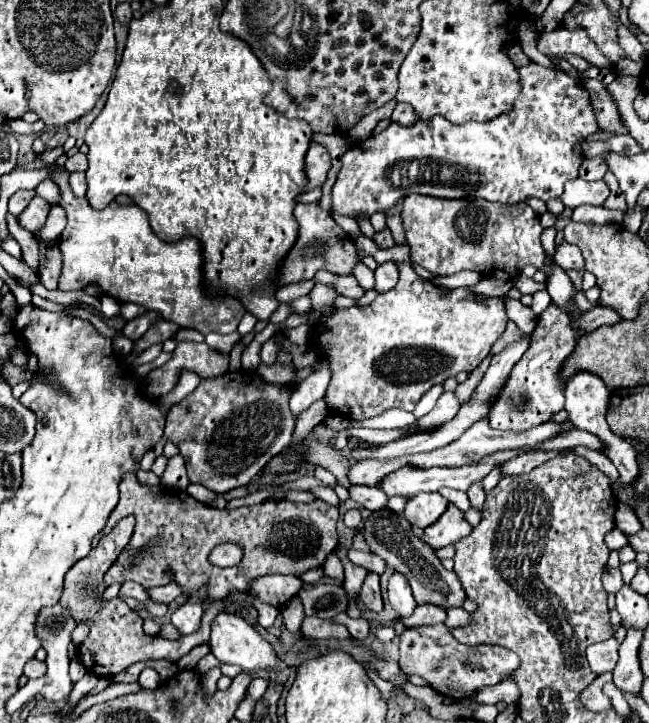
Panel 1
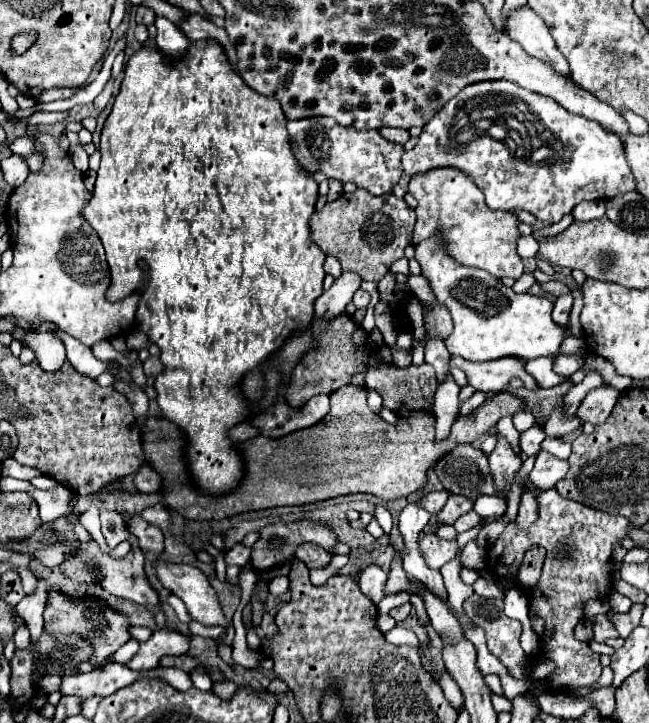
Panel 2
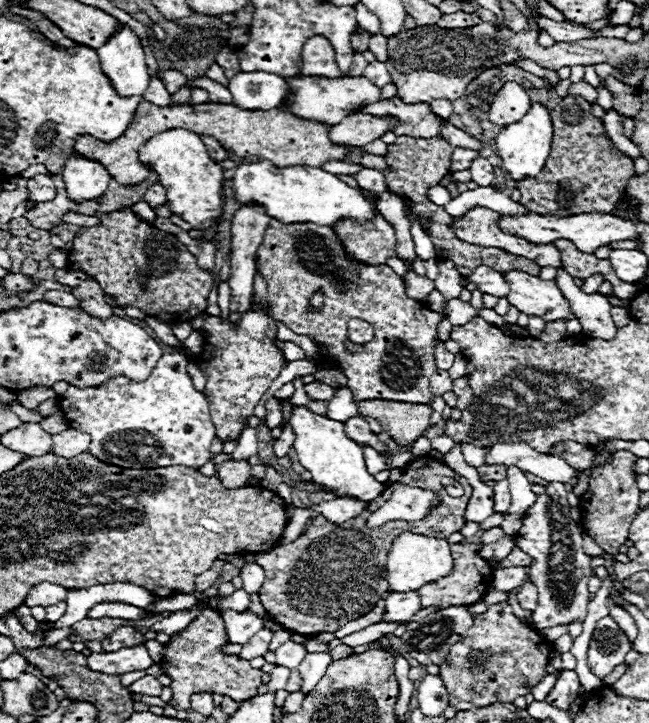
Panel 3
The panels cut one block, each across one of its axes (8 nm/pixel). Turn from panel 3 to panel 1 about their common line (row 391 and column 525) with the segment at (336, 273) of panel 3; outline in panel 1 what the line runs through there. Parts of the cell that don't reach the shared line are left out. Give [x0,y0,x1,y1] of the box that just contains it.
[488,304,576,432]

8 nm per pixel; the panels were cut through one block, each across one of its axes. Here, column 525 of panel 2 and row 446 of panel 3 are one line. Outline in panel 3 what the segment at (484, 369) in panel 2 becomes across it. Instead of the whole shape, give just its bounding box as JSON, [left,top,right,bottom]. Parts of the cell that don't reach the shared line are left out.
[344,416,386,450]

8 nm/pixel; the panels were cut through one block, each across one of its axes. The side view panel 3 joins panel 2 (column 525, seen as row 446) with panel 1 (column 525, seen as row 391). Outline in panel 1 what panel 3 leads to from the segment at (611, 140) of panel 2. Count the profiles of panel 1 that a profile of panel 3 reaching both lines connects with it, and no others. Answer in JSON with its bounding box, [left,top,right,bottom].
[332,64,600,220]

